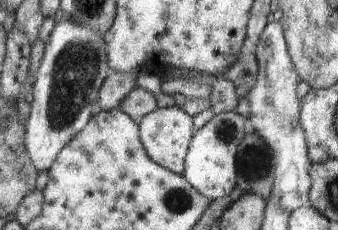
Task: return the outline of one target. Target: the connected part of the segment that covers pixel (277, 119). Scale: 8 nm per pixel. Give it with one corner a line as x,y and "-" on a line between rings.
272,22
266,24
263,29
259,42
257,43
256,59
258,62
258,71
254,76
255,82
248,92
247,98
249,101
250,111
247,118
248,127
266,144
270,146
273,144
273,152
277,152
275,156
271,156
273,182
272,187
267,198
268,203
278,202
289,213
301,208
302,206
309,206
309,194
312,186
311,168
313,159
309,156
308,139
305,136
305,127
301,124
301,107
303,107
304,100
296,92
296,88
305,80
301,80
301,76
293,67
291,57
288,53
286,40
284,37
283,27
281,23

